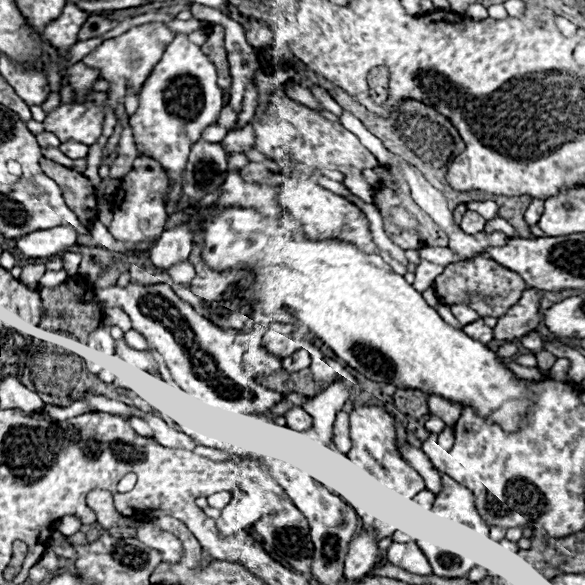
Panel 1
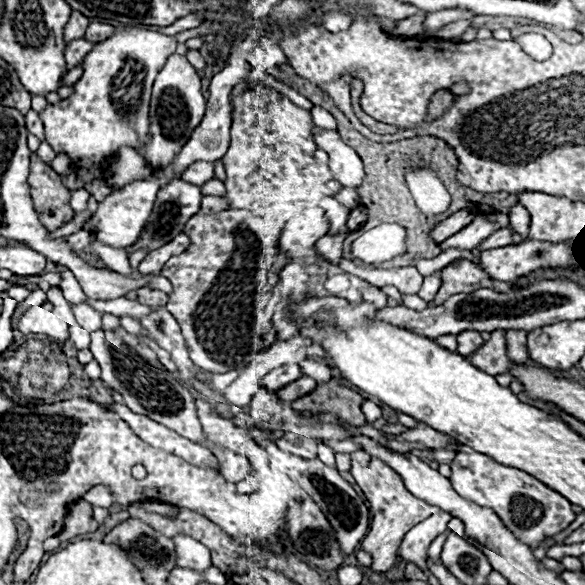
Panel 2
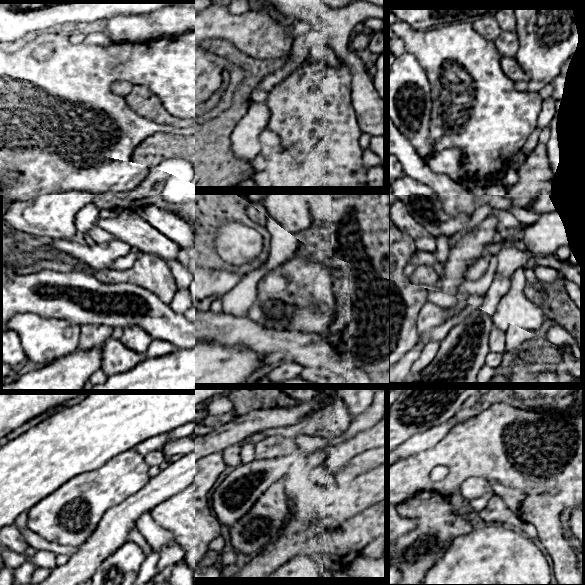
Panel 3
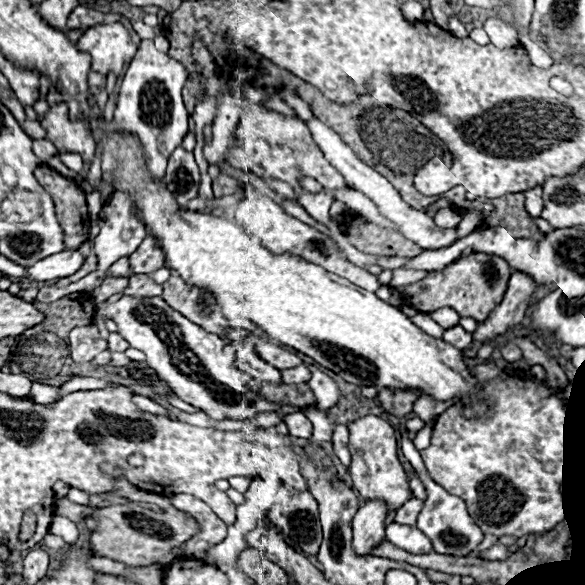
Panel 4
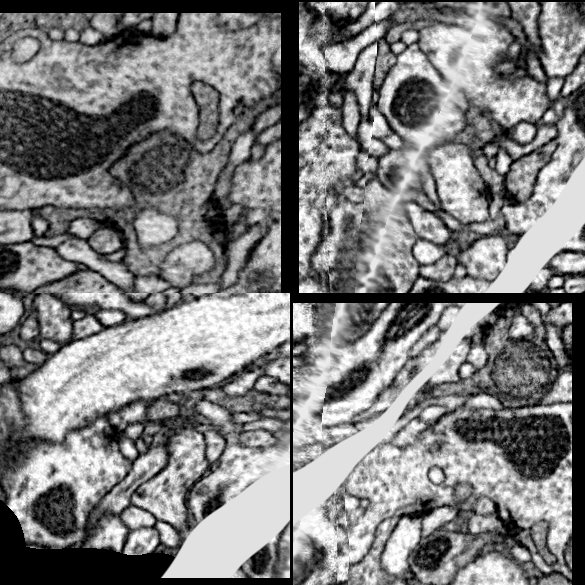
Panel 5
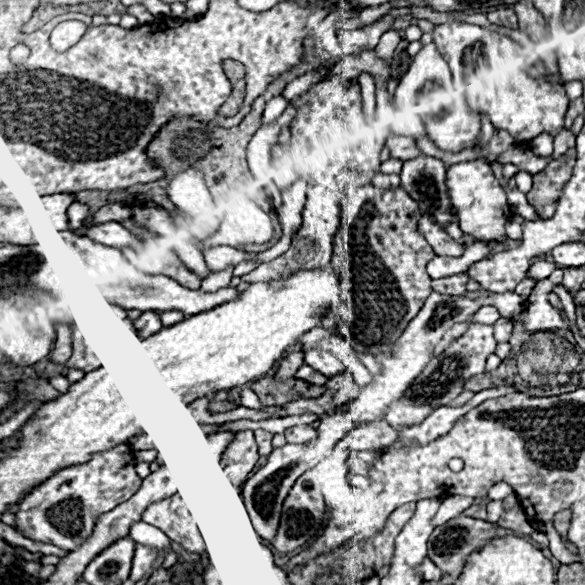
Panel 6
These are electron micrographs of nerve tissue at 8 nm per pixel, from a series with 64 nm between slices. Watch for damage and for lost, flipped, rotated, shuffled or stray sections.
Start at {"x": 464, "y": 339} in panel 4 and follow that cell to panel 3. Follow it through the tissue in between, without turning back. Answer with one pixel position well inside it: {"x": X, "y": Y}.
{"x": 137, "y": 339}

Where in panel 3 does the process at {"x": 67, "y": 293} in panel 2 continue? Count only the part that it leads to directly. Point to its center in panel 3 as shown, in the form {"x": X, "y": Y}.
{"x": 509, "y": 259}

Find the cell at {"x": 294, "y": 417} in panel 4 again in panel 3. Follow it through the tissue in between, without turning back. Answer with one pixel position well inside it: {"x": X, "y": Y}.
{"x": 274, "y": 447}

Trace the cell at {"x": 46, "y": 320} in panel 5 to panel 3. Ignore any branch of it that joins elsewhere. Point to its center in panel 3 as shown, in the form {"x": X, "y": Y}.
{"x": 116, "y": 357}

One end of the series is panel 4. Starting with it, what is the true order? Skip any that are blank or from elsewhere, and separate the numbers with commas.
4, 1, 5, 6, 2, 3

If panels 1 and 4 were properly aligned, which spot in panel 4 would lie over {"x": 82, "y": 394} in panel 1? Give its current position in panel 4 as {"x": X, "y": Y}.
{"x": 69, "y": 378}

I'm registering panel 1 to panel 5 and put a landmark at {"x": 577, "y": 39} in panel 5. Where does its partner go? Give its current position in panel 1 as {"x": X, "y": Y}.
{"x": 11, "y": 65}

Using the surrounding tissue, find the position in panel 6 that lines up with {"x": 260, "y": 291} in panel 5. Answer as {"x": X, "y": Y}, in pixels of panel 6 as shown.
{"x": 304, "y": 257}

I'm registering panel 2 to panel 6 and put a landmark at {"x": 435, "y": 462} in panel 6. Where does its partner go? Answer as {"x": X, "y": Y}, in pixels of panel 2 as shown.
{"x": 158, "y": 469}

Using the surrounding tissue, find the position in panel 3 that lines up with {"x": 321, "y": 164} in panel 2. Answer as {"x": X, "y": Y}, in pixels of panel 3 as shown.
{"x": 269, "y": 142}

